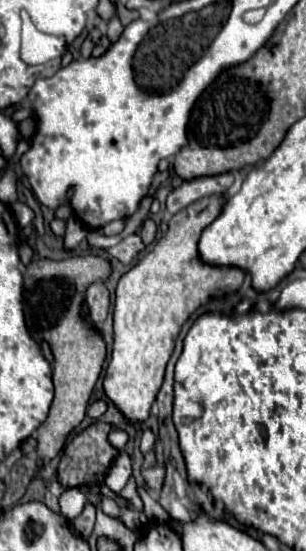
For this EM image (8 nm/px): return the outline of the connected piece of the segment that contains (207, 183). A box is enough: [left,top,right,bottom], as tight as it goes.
[166,172,234,214]

